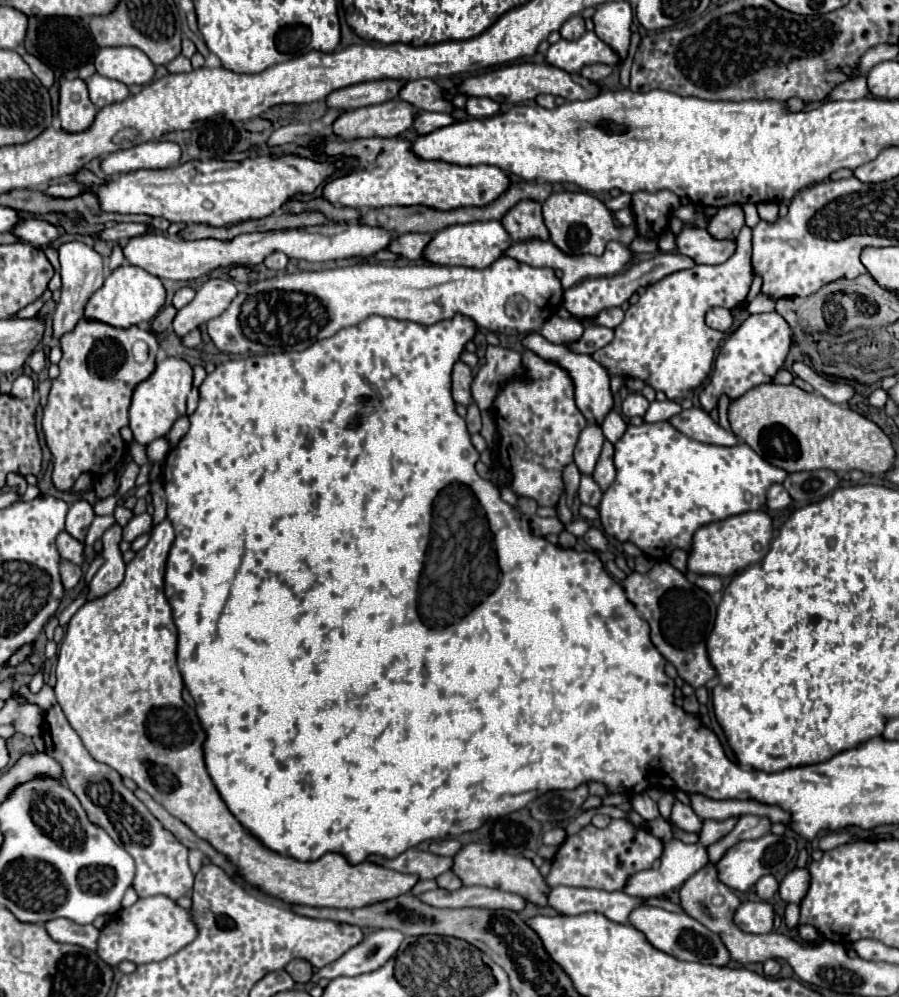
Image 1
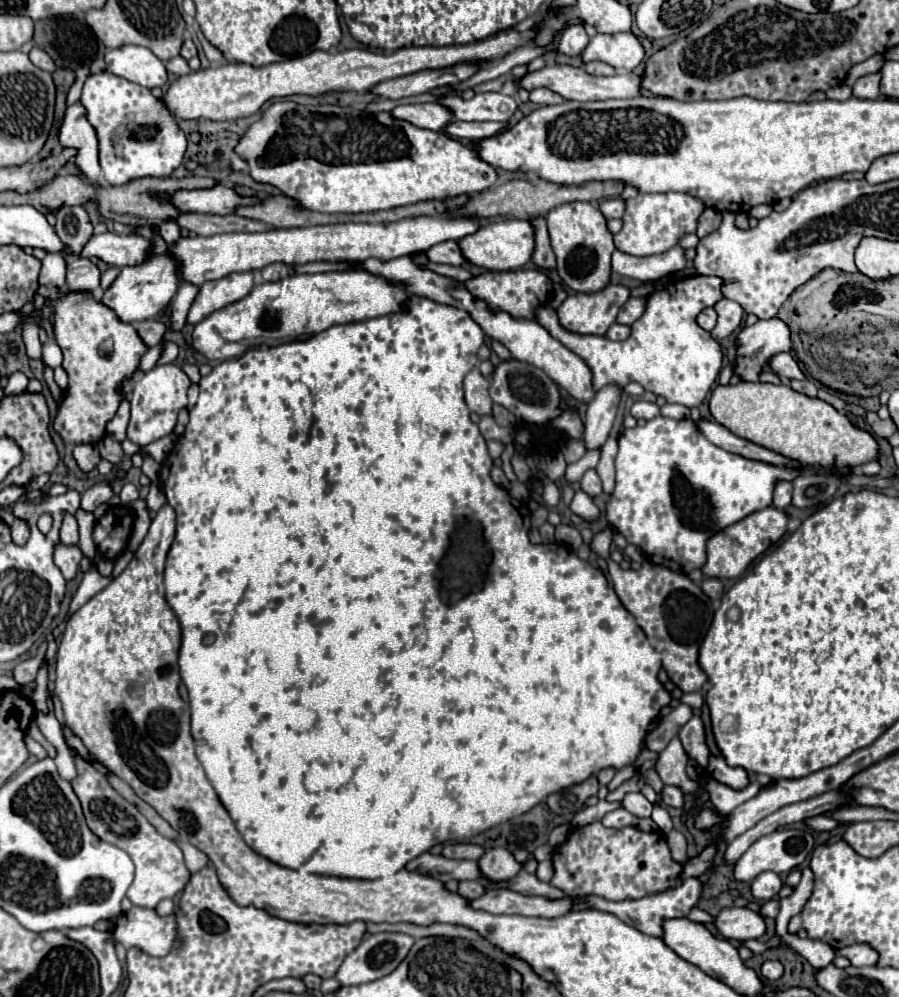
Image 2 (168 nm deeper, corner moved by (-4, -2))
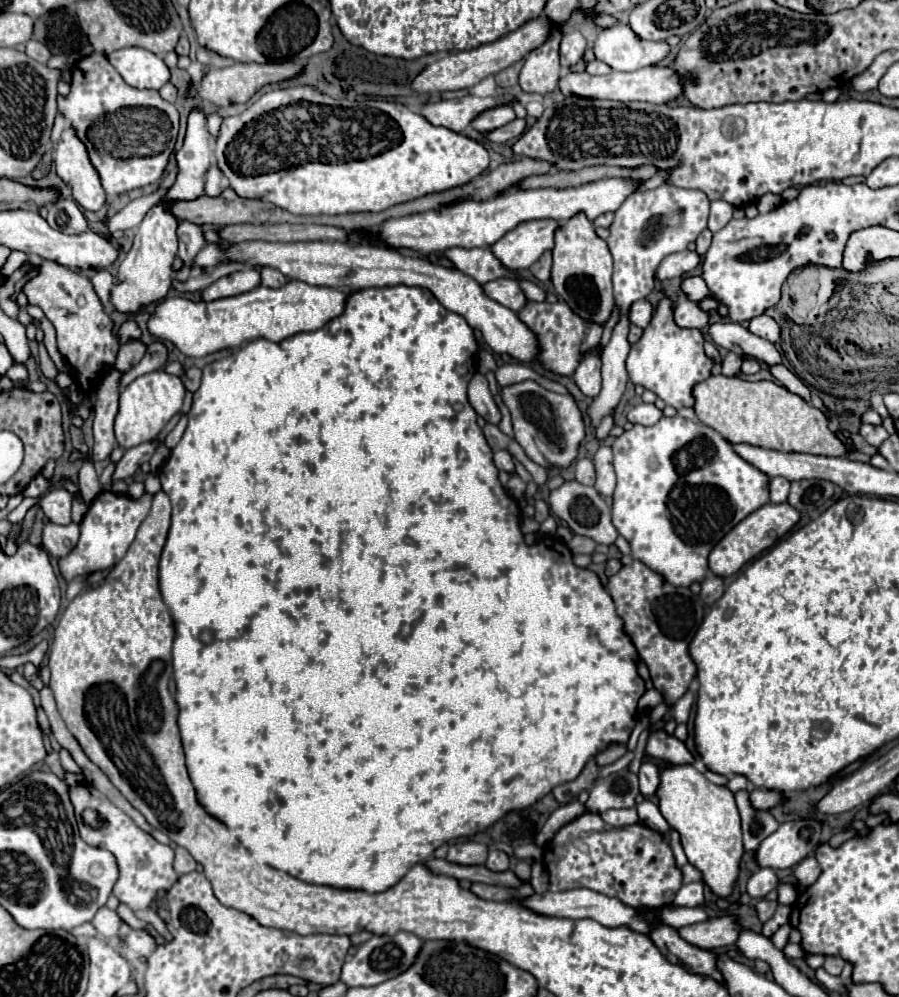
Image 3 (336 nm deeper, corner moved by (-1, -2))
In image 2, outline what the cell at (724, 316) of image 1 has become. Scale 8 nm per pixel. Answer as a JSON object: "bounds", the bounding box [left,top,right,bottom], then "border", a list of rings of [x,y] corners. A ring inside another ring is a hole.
{"bounds":[696,307,716,331],"border":[[[706,307],[706,309],[702,309],[700,311],[700,315],[696,317],[696,321],[698,321],[698,325],[702,327],[702,329],[706,329],[706,331],[712,331],[714,329],[714,325],[716,325],[716,311],[712,309],[712,307]]]}

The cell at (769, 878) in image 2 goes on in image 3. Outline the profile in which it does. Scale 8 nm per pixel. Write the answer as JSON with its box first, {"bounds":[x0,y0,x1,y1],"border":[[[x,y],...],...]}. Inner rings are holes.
{"bounds":[747,869,779,899],"border":[[[759,869],[757,873],[751,875],[747,883],[747,893],[753,899],[763,899],[769,891],[777,889],[777,885],[779,885],[779,877],[773,869]]]}

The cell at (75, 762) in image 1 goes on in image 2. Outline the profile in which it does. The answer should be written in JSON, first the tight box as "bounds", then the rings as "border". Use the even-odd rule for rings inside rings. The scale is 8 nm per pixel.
{"bounds":[72,749,190,909],"border":[[[74,749],[72,755],[76,759],[76,769],[78,769],[78,777],[72,781],[72,789],[82,803],[90,831],[98,835],[102,841],[124,849],[136,865],[136,875],[126,897],[132,901],[132,905],[144,909],[154,909],[162,899],[176,897],[190,879],[190,871],[184,865],[180,847],[172,839],[162,837],[134,805],[130,805],[122,795],[118,795],[108,785],[106,777],[94,765],[82,759]]]}

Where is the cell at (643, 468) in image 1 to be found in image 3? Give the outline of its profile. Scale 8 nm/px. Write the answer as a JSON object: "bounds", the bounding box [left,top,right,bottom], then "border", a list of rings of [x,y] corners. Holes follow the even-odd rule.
{"bounds":[611,417,769,587],"border":[[[661,417],[655,425],[635,425],[613,441],[613,465],[617,487],[613,493],[611,517],[619,535],[631,545],[631,557],[659,571],[669,583],[689,587],[693,581],[703,581],[707,573],[707,555],[711,547],[727,535],[741,519],[769,503],[769,477],[741,459],[729,441],[715,429],[675,417]]]}

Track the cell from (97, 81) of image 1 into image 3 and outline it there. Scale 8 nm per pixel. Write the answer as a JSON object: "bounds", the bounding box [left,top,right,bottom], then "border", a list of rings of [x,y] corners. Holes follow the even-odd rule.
{"bounds":[59,53,179,195],"border":[[[91,53],[89,57],[81,59],[73,67],[71,91],[67,97],[59,97],[59,111],[73,123],[79,139],[83,139],[83,143],[87,145],[89,159],[93,167],[97,169],[107,195],[127,193],[127,191],[151,185],[163,177],[177,141],[179,113],[169,101],[161,99],[157,91],[151,91],[151,89],[141,91],[127,85],[121,79],[121,75],[115,71],[115,67],[107,61],[105,55]]]}

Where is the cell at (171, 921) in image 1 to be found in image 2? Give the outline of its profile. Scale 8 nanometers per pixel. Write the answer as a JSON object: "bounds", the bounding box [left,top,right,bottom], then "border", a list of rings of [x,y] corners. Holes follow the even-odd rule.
{"bounds":[114,907,176,955],"border":[[[132,907],[116,919],[114,941],[126,949],[138,947],[148,955],[168,955],[176,941],[176,919],[174,915],[158,917],[152,909]]]}

